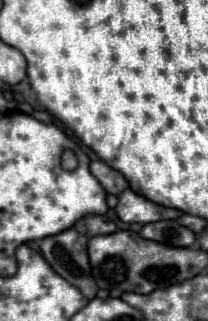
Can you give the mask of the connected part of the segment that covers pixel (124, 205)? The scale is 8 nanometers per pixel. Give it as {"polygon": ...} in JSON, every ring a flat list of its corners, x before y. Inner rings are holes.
{"polygon":[[125,189,119,195,119,203,115,207,117,215,125,223,153,223,161,219,177,219,183,213,177,209,167,209,161,205,155,205,153,201,145,199,143,195,135,193,133,189]]}

